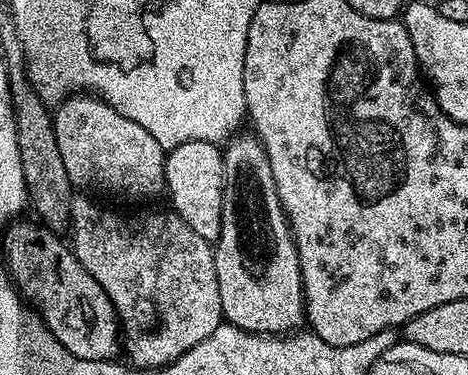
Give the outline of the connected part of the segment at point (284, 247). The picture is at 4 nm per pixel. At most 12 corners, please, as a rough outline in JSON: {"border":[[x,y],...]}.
{"border":[[257,136],[224,148],[225,323],[306,320],[298,248]]}

